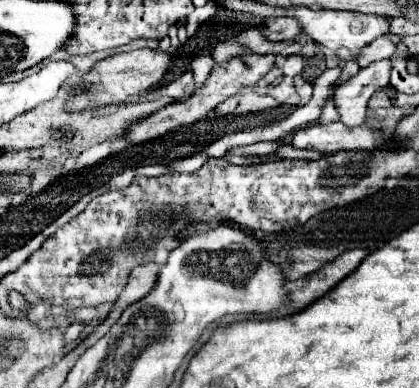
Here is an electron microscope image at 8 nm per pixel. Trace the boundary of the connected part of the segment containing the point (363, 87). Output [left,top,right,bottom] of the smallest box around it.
[335,59,391,127]

